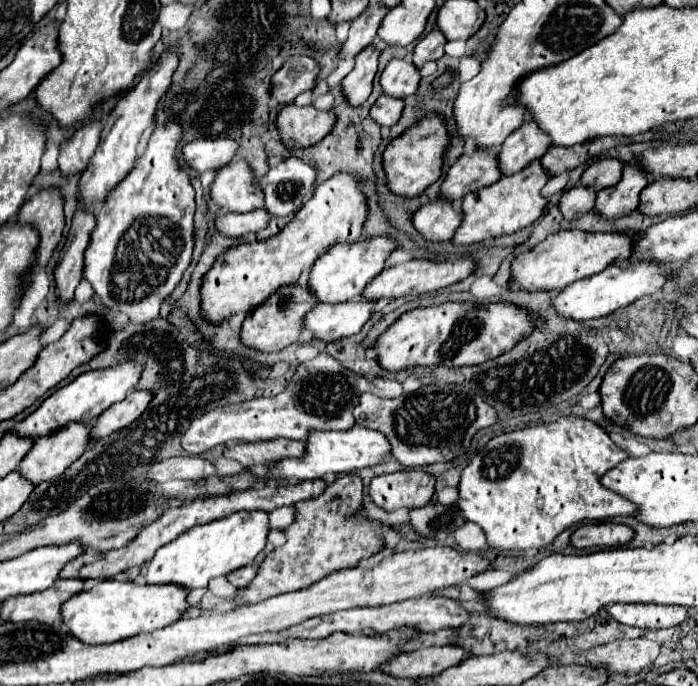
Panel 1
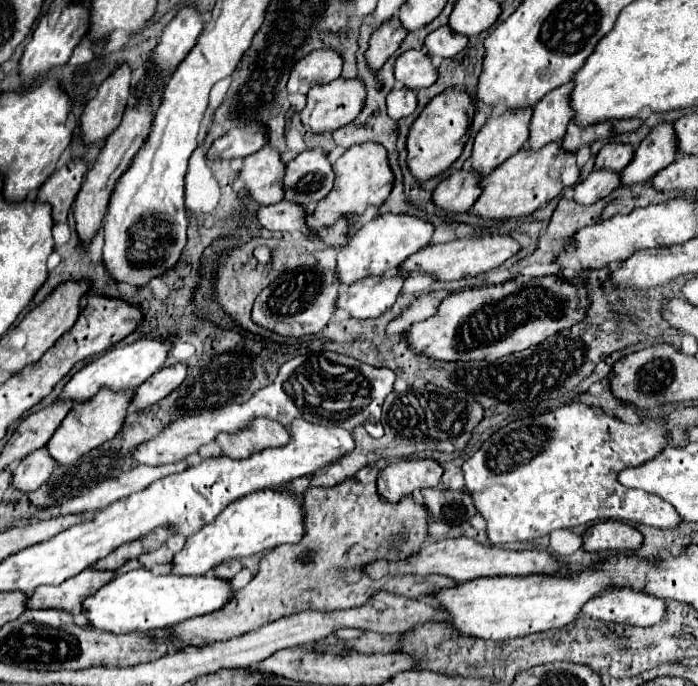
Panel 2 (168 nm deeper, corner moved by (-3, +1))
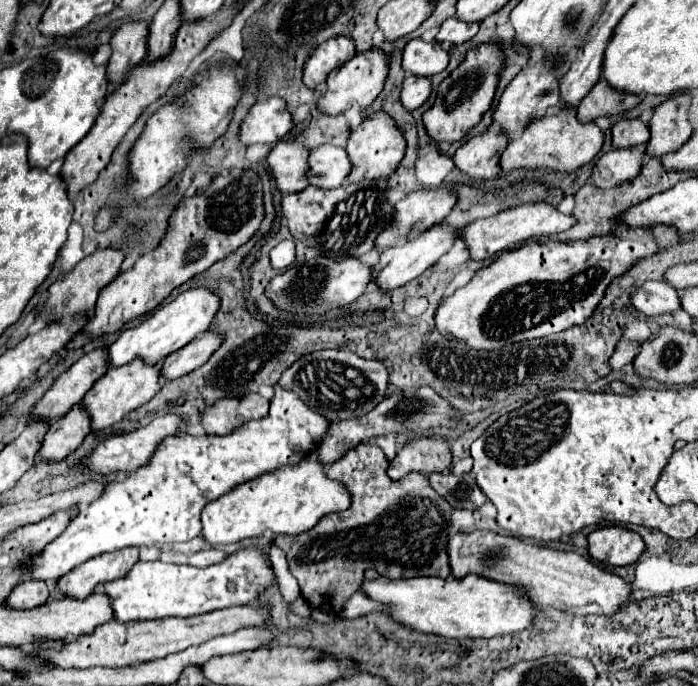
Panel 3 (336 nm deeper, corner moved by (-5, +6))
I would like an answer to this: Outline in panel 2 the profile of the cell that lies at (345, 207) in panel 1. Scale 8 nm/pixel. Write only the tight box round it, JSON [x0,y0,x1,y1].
[309,143,393,229]

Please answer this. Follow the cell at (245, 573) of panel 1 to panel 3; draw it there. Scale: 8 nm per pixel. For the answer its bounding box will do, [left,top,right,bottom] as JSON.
[189,548,227,568]

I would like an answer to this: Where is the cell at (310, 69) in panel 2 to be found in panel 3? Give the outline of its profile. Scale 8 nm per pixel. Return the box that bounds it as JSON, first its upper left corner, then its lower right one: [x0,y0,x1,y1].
[303,36,355,90]

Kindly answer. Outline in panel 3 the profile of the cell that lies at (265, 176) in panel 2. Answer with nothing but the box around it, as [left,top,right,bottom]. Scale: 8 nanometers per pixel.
[265,142,309,194]

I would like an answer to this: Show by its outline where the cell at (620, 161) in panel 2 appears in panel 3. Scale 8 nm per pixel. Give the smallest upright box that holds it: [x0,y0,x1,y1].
[611,120,649,150]

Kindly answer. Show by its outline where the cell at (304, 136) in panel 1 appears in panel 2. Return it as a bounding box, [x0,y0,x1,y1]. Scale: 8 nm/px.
[299,79,365,133]

